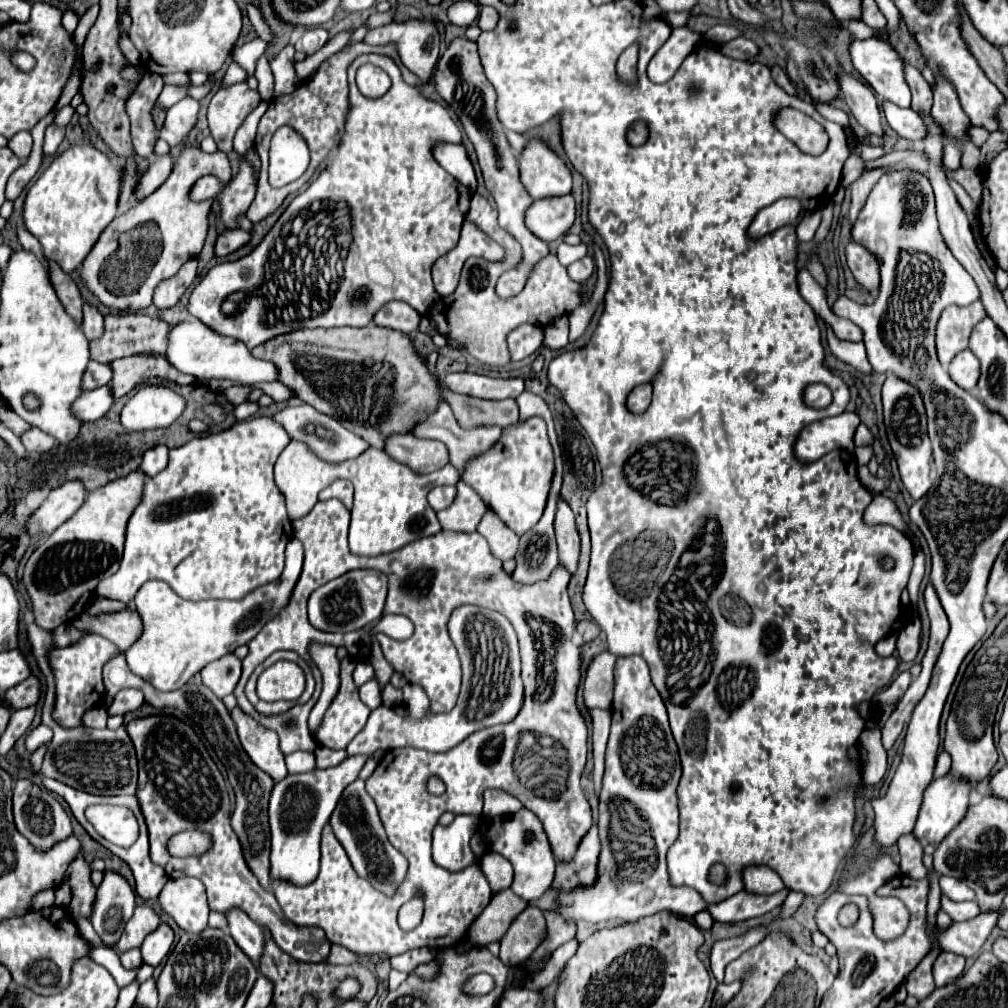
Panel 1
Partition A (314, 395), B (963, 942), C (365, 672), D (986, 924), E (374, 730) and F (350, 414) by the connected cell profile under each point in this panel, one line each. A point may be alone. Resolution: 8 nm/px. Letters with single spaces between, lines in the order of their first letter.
A F
B D
C
E

